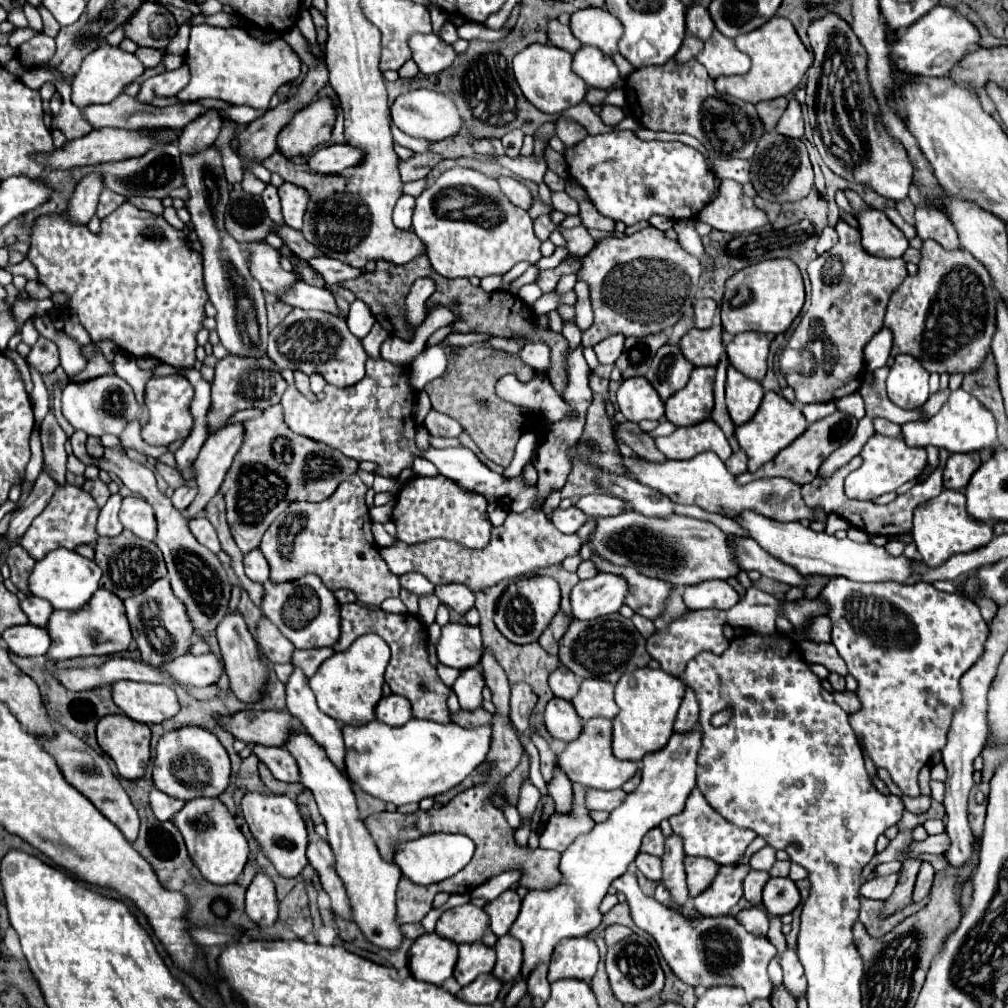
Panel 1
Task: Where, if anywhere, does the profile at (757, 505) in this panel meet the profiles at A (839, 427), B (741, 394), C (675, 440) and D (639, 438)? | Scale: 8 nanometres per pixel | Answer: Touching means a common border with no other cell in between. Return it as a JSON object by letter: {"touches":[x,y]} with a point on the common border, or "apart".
{"A":{"touches":[768,477]},"B":"apart","C":{"touches":[696,455]},"D":{"touches":[652,462]}}

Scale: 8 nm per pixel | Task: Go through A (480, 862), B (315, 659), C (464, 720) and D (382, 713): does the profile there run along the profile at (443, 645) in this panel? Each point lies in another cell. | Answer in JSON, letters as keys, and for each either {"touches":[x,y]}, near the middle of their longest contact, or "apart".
{"A":{"touches":[481,654]},"B":"apart","C":"apart","D":"apart"}

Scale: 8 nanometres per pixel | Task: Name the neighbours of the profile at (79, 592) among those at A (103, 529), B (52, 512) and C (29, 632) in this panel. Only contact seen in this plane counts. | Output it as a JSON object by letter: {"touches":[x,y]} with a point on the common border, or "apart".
{"A":"apart","B":{"touches":[55,549]},"C":"apart"}

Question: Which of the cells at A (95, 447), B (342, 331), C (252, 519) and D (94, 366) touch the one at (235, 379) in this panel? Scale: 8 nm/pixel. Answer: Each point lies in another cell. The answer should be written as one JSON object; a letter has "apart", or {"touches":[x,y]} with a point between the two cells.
{"A":"apart","B":{"touches":[274,362]},"C":{"touches":[271,406]},"D":"apart"}

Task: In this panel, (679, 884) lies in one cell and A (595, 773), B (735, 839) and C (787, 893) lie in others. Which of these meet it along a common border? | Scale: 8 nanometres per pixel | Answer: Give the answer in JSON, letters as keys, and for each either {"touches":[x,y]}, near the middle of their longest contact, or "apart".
{"A":"apart","B":{"touches":[681,842]},"C":"apart"}

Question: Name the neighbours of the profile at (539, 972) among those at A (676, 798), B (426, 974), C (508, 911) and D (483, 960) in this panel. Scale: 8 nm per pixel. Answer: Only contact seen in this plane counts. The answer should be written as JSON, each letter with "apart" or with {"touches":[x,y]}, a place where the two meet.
{"A":{"touches":[533,967]},"B":"apart","C":"apart","D":"apart"}

